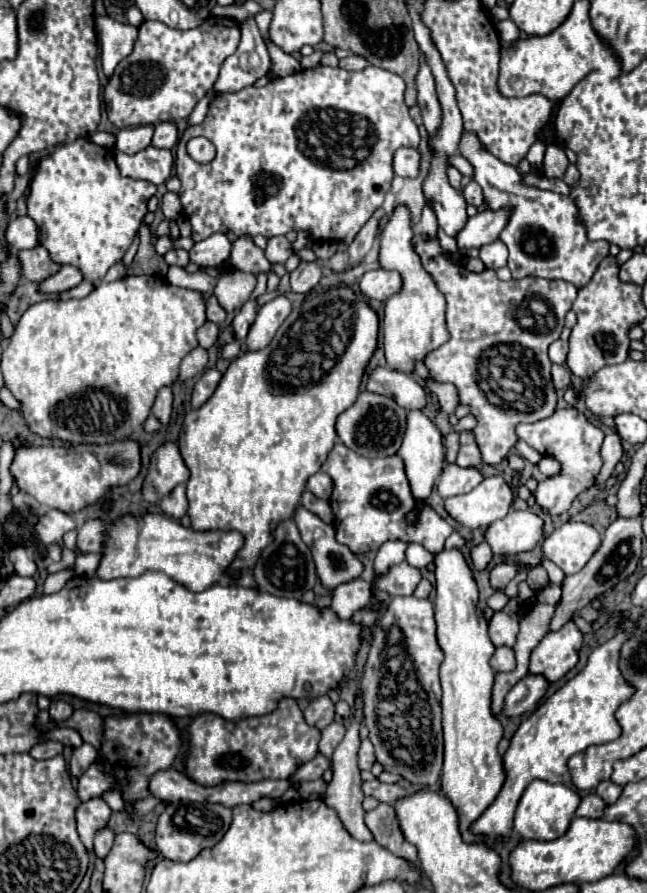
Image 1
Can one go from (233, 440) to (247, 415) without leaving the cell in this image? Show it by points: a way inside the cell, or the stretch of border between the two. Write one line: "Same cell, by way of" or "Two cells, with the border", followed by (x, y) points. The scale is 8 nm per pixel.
Same cell, by way of (233, 425)

